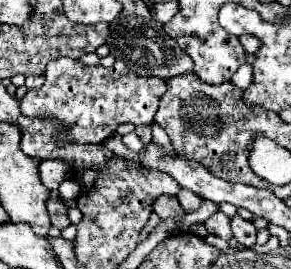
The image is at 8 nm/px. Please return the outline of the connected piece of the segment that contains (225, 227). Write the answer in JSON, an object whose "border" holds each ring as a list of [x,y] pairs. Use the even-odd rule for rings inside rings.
{"border":[[[216,213],[212,215],[206,223],[206,229],[208,233],[214,233],[218,237],[222,237],[224,241],[230,241],[232,239],[232,229],[230,229],[230,217],[226,217],[224,213]]]}

